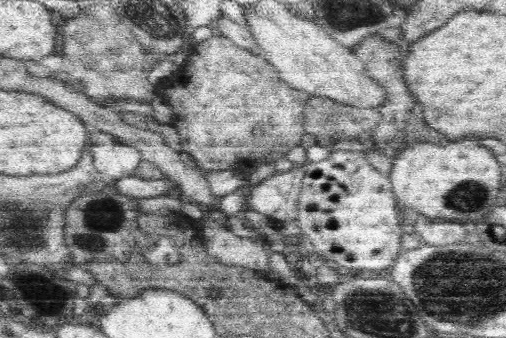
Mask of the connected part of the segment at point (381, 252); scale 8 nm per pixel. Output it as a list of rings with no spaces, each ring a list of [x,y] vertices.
[[[334,150],[323,161],[305,163],[296,220],[305,240],[314,245],[314,251],[327,263],[335,267],[347,267],[353,272],[380,272],[394,264],[400,254],[401,240],[405,233],[397,222],[399,204],[393,193],[391,180],[388,175],[371,166],[366,154],[366,150]]]

